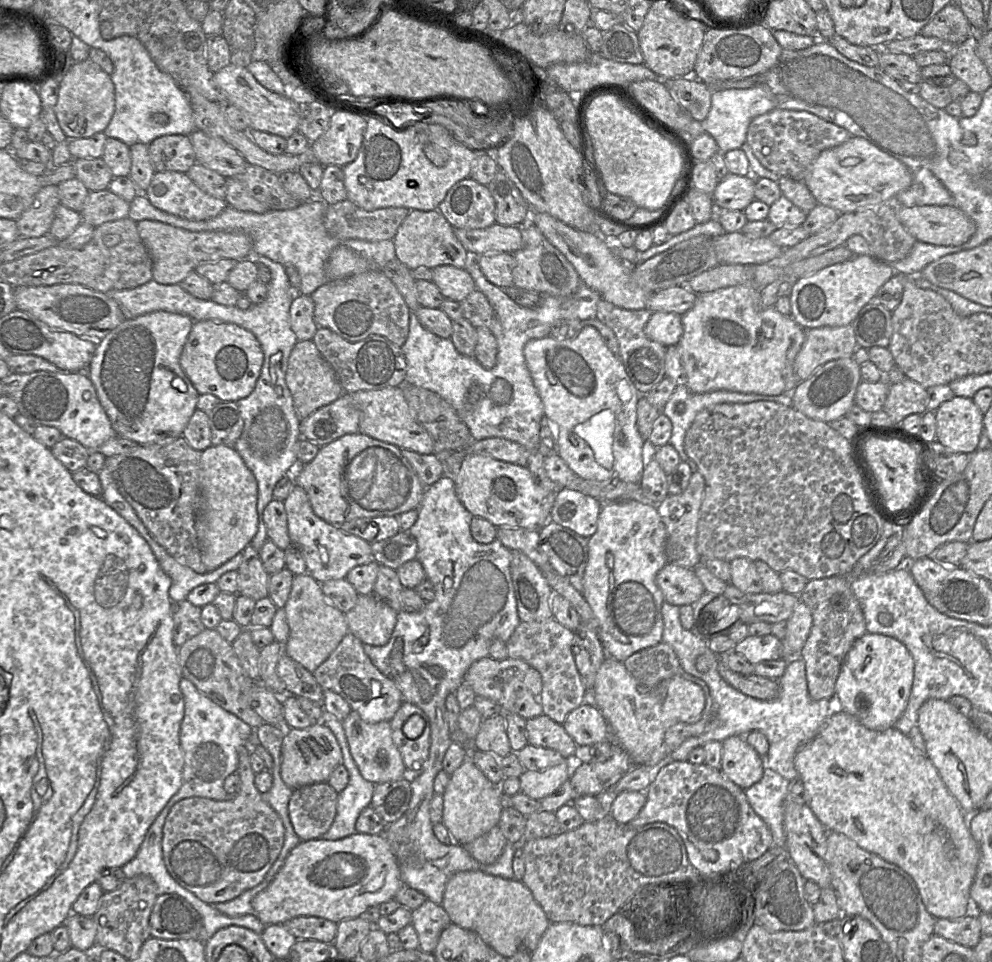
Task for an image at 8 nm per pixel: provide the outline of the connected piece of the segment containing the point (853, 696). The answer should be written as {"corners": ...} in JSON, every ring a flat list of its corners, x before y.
{"corners":[[865,633,859,637,847,653,835,685,841,709,856,717,865,727,883,731,893,728,903,714,910,696,914,678,914,659,899,640,877,633]]}

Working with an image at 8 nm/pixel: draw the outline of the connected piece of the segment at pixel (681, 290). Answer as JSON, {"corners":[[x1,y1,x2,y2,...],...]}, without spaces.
{"corners":[[673,286,650,294,647,309,653,312,673,312,683,315,695,304,697,294,686,286]]}

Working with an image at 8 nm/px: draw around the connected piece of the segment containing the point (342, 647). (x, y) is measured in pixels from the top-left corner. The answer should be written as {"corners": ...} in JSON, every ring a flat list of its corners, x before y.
{"corners":[[350,631,313,675,323,690,342,696,351,710,367,723,390,722,403,702,394,680,378,670,365,653,363,643]]}

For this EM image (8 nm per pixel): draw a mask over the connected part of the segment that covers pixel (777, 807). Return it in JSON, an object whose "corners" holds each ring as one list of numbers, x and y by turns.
{"corners":[[764,769,763,777,759,782,744,790,748,803,768,826,772,834,771,847,785,846,785,830,784,830,784,806,788,798,790,782,777,772,771,769]]}

